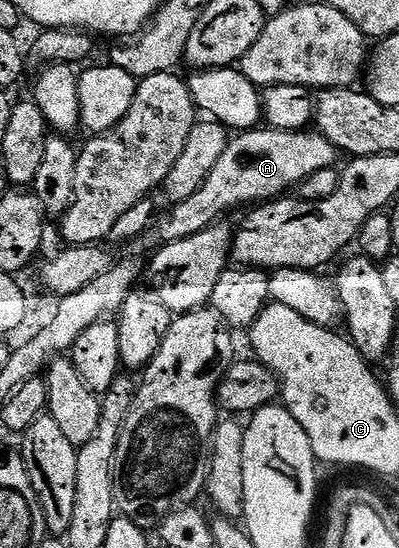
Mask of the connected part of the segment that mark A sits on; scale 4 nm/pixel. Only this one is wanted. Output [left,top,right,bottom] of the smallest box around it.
[148,127,340,247]

